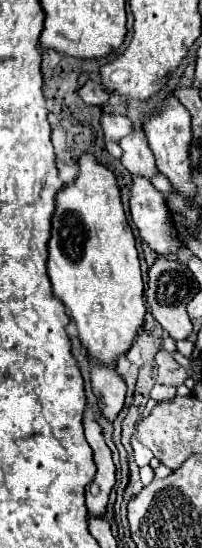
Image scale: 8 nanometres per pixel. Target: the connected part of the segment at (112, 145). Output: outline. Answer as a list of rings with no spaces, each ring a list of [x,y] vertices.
[[[103,115],[101,117],[101,127],[103,127],[103,133],[105,133],[105,145],[107,145],[107,151],[115,157],[115,159],[121,159],[123,151],[119,147],[119,139],[123,135],[129,135],[131,133],[131,121],[123,115]]]

